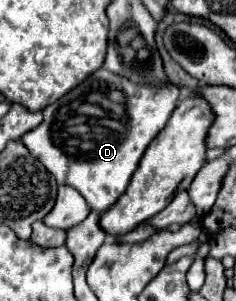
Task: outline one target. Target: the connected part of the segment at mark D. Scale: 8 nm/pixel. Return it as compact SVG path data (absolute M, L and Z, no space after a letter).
M98 69L60 101L48 105L42 111L44 121L28 131L22 141L54 175L58 185L74 187L90 209L102 213L126 191L140 157L166 125L178 97L180 89L176 85L146 89L116 73Z

